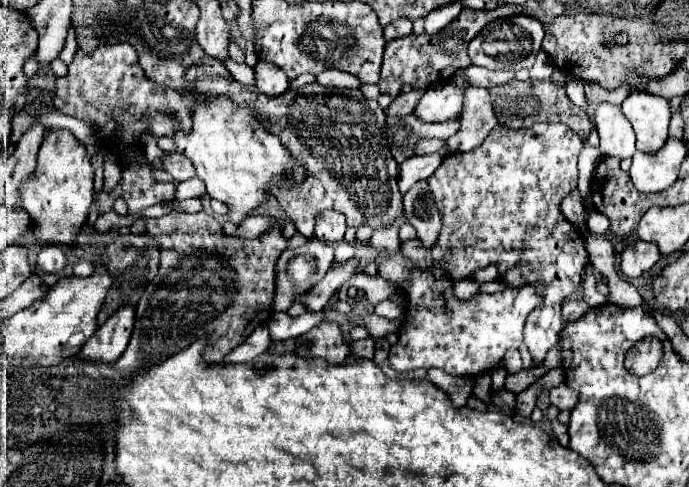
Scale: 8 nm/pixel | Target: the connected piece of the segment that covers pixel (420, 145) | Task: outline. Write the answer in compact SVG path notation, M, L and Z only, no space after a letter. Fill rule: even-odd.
M423 138L415 144L415 154L417 156L423 156L423 154L433 154L437 152L445 142L443 140L437 140L437 138Z

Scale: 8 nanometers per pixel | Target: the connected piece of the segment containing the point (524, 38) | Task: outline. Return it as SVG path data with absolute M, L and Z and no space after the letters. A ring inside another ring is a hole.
M509 16L499 18L483 28L471 42L469 42L469 58L475 66L483 66L489 70L509 70L517 72L521 68L531 68L535 62L537 52L541 50L543 40L543 24L531 16Z

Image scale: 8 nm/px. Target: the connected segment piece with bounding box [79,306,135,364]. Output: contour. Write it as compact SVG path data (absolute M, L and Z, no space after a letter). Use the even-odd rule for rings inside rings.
M123 306L111 316L81 348L79 358L83 360L97 360L105 364L113 364L127 348L129 336L133 332L135 312L129 306Z

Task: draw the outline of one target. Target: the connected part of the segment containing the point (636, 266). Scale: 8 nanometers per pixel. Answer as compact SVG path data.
M637 240L629 244L621 254L621 272L629 278L639 278L661 260L657 244Z

